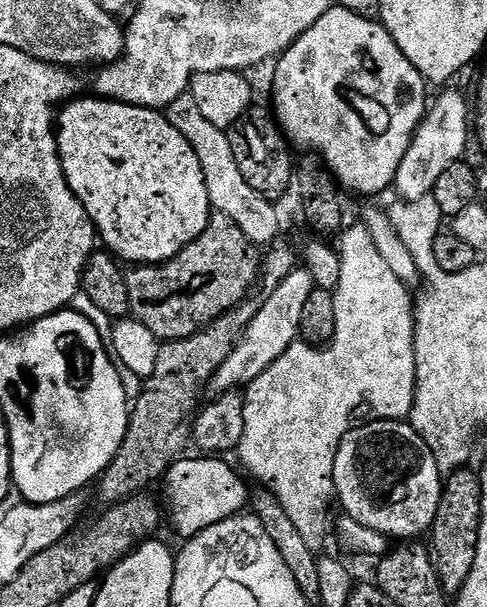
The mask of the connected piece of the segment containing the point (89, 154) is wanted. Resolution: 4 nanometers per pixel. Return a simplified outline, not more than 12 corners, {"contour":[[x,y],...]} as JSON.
{"contour":[[75,98],[62,172],[101,243],[166,263],[210,225],[161,111]]}

